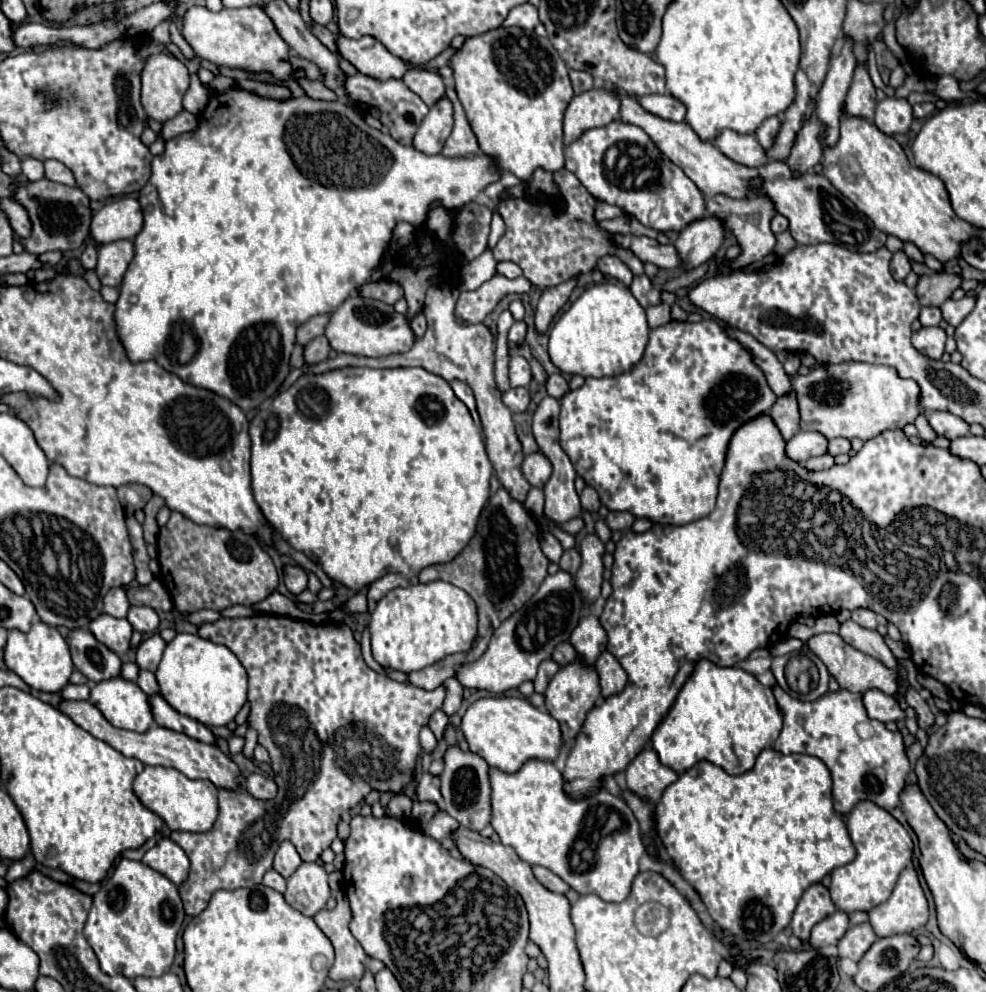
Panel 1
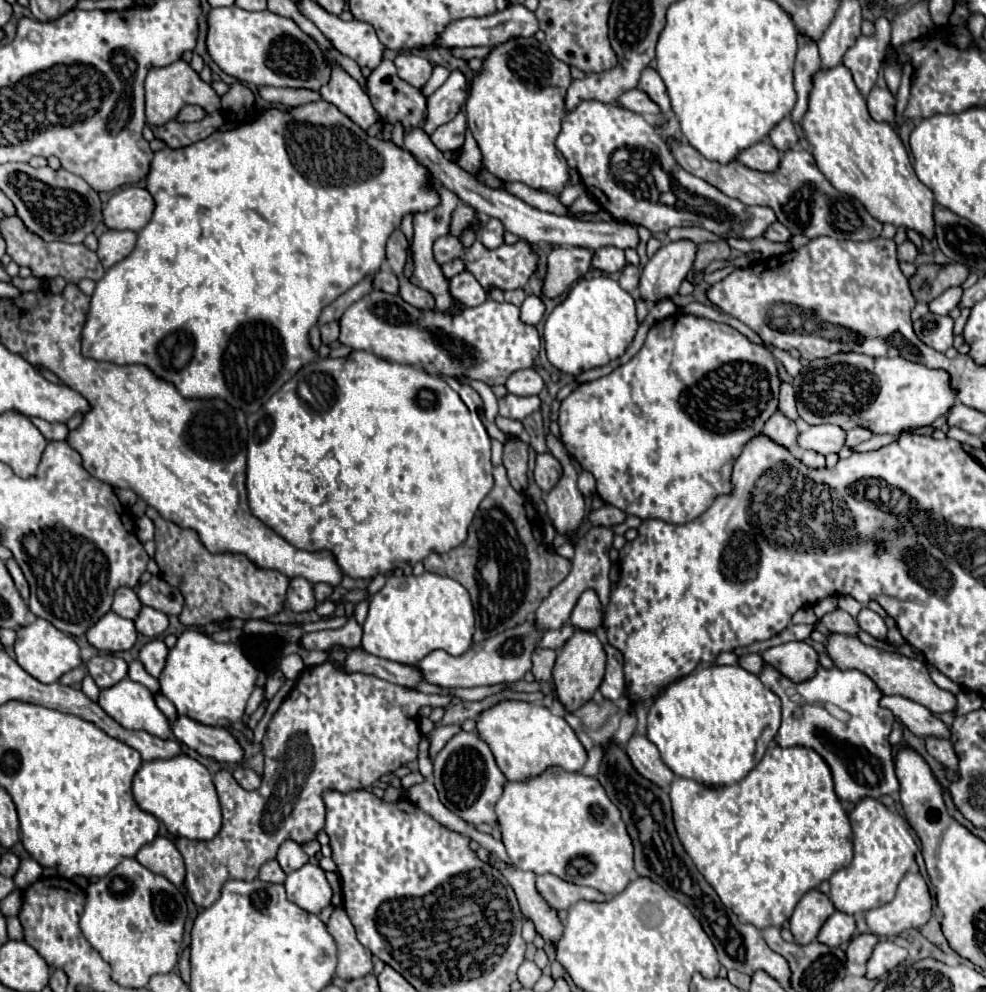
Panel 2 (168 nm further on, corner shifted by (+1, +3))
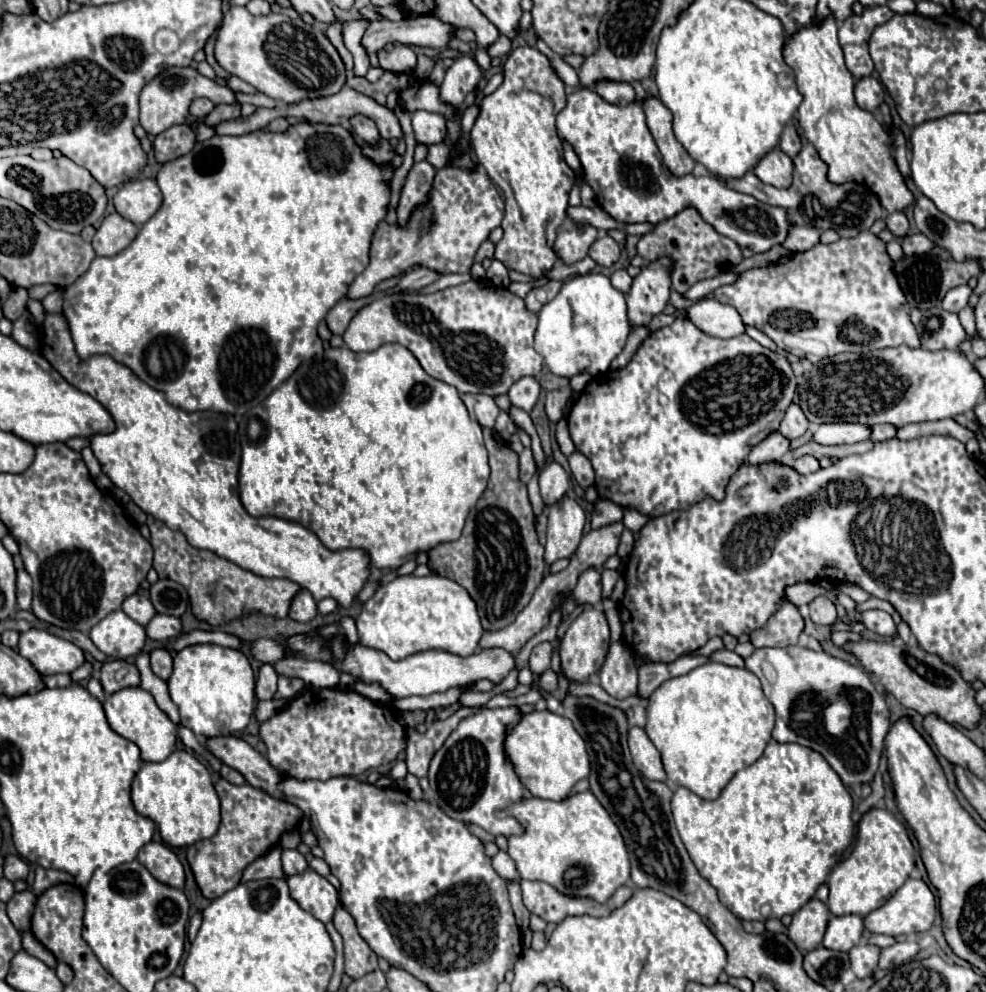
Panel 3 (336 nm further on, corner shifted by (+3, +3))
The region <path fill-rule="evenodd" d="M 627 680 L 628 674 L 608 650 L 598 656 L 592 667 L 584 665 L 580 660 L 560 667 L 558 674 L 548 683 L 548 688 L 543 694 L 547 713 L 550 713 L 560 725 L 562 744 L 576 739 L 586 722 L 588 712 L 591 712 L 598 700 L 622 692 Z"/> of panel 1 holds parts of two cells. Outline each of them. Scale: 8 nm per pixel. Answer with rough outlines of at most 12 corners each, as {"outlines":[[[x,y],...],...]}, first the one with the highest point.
{"outlines":[[[608,650],[593,667],[601,699],[622,692],[628,674]],[[560,667],[544,694],[562,744],[601,698],[594,667]]]}

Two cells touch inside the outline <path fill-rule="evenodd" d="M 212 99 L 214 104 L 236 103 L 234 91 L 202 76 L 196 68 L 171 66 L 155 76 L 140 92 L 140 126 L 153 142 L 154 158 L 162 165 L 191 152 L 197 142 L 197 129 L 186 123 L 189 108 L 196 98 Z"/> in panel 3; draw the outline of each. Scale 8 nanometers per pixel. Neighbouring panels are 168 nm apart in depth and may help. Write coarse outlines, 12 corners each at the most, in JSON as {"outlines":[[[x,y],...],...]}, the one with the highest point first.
{"outlines":[[[190,65],[141,89],[140,126],[153,138],[186,123],[196,98],[236,103],[234,91]],[[174,124],[152,139],[162,165],[191,152],[197,129]]]}

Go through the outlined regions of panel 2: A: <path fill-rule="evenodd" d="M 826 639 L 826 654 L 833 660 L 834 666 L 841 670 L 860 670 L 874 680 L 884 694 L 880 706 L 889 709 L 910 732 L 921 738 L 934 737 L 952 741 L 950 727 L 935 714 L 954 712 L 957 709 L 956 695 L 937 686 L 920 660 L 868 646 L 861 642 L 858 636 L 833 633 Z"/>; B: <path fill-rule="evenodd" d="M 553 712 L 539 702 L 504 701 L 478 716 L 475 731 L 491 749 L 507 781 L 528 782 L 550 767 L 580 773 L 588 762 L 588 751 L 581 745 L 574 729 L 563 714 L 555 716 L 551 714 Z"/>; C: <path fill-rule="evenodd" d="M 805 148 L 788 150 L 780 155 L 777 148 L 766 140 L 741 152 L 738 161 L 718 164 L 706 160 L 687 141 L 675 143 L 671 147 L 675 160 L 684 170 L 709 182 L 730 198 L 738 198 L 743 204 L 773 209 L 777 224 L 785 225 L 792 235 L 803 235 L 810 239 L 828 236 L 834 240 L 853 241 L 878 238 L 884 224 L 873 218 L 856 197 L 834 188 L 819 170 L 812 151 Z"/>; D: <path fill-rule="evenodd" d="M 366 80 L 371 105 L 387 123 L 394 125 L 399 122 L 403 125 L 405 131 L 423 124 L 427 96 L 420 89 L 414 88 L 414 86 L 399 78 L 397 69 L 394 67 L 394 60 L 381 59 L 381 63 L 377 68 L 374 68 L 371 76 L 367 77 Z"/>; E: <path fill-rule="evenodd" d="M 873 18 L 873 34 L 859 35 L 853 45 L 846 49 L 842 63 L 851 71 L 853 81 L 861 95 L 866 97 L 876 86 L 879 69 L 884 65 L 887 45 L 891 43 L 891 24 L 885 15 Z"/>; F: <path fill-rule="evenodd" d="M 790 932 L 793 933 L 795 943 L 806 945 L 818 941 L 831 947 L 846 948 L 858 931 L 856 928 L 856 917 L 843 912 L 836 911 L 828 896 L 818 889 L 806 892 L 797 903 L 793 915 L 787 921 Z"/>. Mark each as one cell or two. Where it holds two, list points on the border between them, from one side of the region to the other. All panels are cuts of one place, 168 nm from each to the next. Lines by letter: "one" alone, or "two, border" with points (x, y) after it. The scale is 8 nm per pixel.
A: two, border (884, 695), (904, 695), (925, 705), (935, 713)
B: one
C: two, border (781, 155), (776, 169), (769, 172), (752, 169), (737, 161)
D: one
E: one
F: two, border (835, 910), (820, 927), (815, 938), (816, 940)

